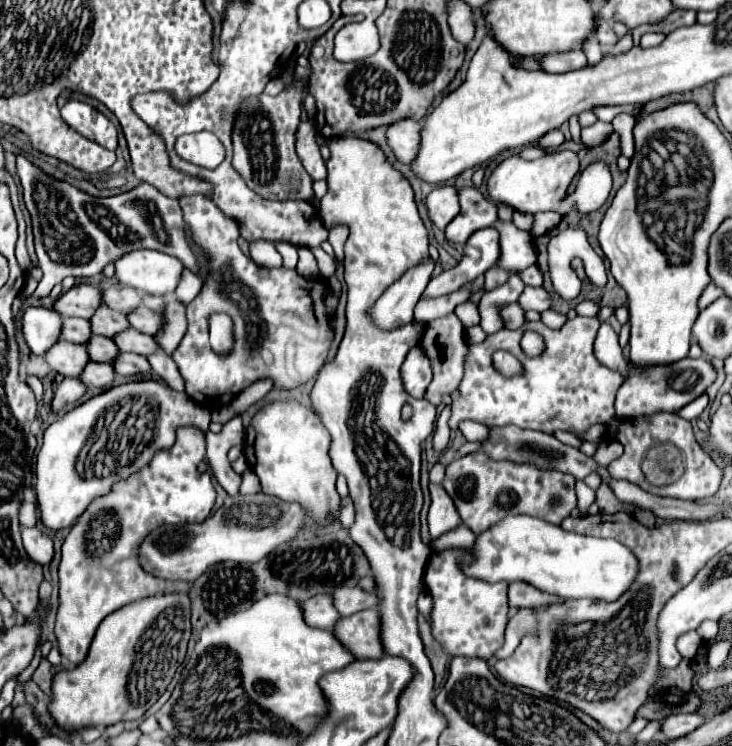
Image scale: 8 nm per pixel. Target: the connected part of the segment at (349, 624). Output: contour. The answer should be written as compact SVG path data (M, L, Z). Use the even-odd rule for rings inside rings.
M362 610L358 614L340 618L334 628L334 636L344 644L356 660L362 658L382 658L382 644L380 644L380 622L378 610Z

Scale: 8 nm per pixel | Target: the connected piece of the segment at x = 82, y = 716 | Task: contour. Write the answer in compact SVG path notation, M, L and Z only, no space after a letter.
M186 592L156 594L118 608L100 626L90 646L88 658L74 670L62 670L52 682L50 714L58 728L78 730L82 726L110 726L120 720L136 720L160 698L176 668L184 662L190 640L190 596Z

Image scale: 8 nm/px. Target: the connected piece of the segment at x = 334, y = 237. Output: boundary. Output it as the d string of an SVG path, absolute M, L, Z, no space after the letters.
M334 226L334 228L330 230L328 242L332 244L332 248L334 248L334 256L336 256L338 262L344 260L344 242L346 242L346 238L348 238L348 230L346 230L344 226Z

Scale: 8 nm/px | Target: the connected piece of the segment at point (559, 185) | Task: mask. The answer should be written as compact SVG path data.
M570 150L552 152L540 160L524 160L524 158L506 158L496 166L492 176L488 178L488 192L494 202L508 202L514 210L536 214L536 212L562 212L562 200L568 196L568 186L572 178L578 174L580 162L578 156Z

